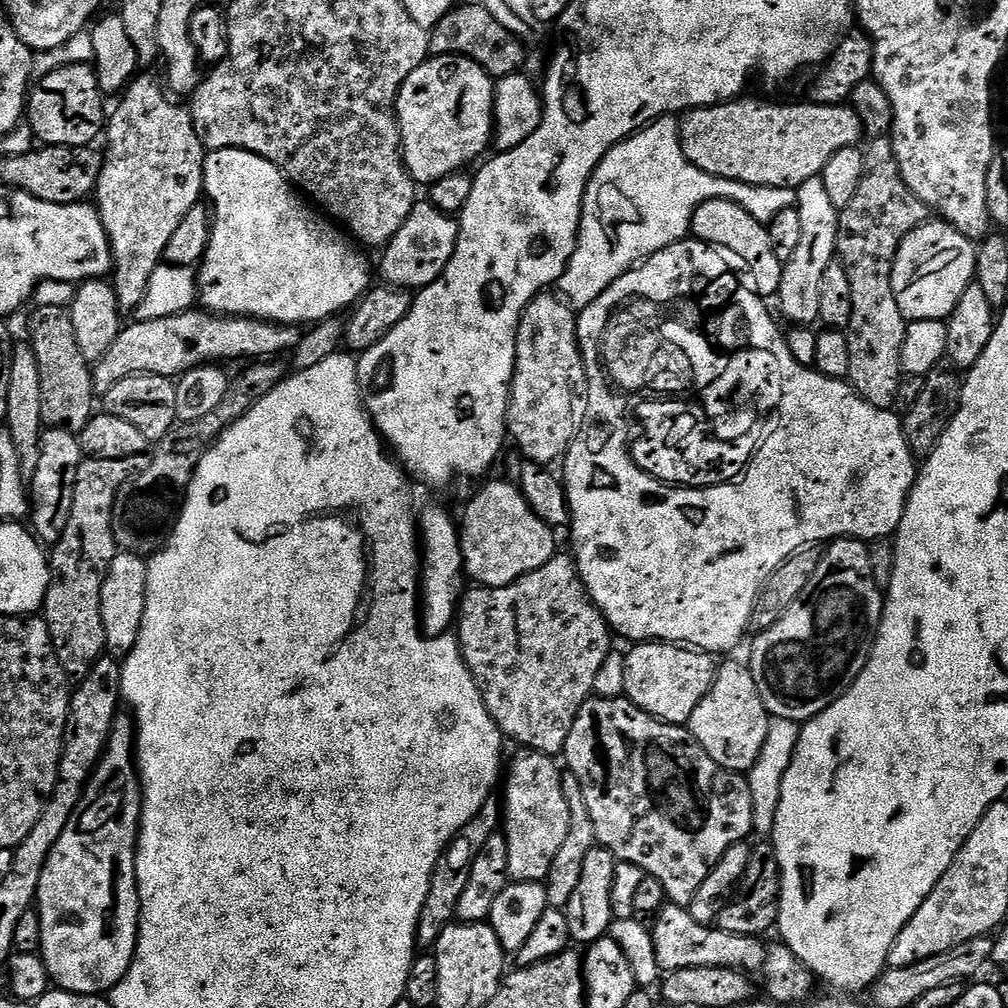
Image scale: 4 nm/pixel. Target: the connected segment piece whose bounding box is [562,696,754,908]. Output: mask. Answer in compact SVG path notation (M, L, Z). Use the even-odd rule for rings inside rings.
M619 696L589 698L582 706L582 710L578 710L578 718L574 718L574 726L570 726L570 734L564 743L562 760L567 771L573 772L582 786L582 794L586 798L586 810L590 810L590 822L594 826L597 845L613 852L617 861L630 862L641 868L645 875L658 878L658 882L662 882L662 886L666 890L668 900L680 908L688 907L689 902L696 896L698 886L702 886L702 882L706 882L706 874L710 874L710 870L720 861L722 854L726 854L726 850L730 850L730 846L743 844L749 839L748 835L753 835L754 802L751 801L751 790L747 779L739 772L728 772L725 768L719 768L710 758L710 754L706 754L706 750L702 750L702 746L687 727L656 720L649 712L643 712L637 704L633 704L627 698Z

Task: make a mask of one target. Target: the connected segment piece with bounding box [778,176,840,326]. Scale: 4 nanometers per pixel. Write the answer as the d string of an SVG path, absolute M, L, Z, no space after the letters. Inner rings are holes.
M818 176L810 178L810 182L802 182L802 186L796 189L796 207L798 218L802 218L802 239L798 242L798 250L786 261L783 261L784 273L780 283L778 301L784 316L792 326L812 326L820 318L820 302L822 299L822 274L826 274L826 266L830 266L837 259L836 243L838 242L838 230L840 229L840 214L830 202L830 190Z

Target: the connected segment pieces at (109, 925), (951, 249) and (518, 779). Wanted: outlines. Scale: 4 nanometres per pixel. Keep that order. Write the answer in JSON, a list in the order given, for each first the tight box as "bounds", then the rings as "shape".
[{"bounds":[35,715,144,996],"shape":[[[117,715],[112,723],[112,733],[108,736],[108,744],[104,747],[104,755],[96,763],[96,770],[92,773],[92,779],[88,781],[86,795],[76,813],[76,816],[62,830],[62,838],[50,850],[50,858],[42,870],[42,882],[38,882],[38,894],[35,907],[38,909],[41,924],[40,957],[46,962],[46,970],[50,974],[53,985],[59,991],[73,992],[83,996],[99,996],[111,993],[115,984],[122,982],[122,978],[130,970],[133,960],[136,958],[136,939],[138,938],[138,926],[140,925],[140,895],[136,885],[136,841],[140,839],[140,812],[144,809],[144,789],[140,783],[140,773],[136,763],[136,729],[131,715]]]},{"bounds":[892,222,976,320],"shape":[[[925,222],[900,241],[898,254],[892,267],[894,298],[898,298],[898,310],[904,319],[943,320],[952,315],[954,306],[974,283],[976,275],[976,249],[973,241],[960,233],[957,228],[943,222]]]},{"bounds":[502,750,570,882],"shape":[[[524,750],[521,753],[509,768],[507,765],[503,781],[502,831],[510,850],[508,874],[516,882],[544,882],[558,849],[562,842],[566,842],[566,834],[570,830],[570,806],[562,786],[561,765],[556,765],[557,761],[545,752]]]}]

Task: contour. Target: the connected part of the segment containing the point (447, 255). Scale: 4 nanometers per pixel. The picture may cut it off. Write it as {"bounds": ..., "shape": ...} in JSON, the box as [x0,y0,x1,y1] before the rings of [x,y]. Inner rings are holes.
{"bounds":[379,198,460,290],"shape":[[[427,198],[417,199],[406,222],[402,222],[402,230],[398,230],[379,253],[379,279],[381,276],[384,279],[381,281],[389,288],[419,290],[430,286],[444,275],[450,258],[454,258],[459,233],[460,222],[455,215],[438,210]]]}

